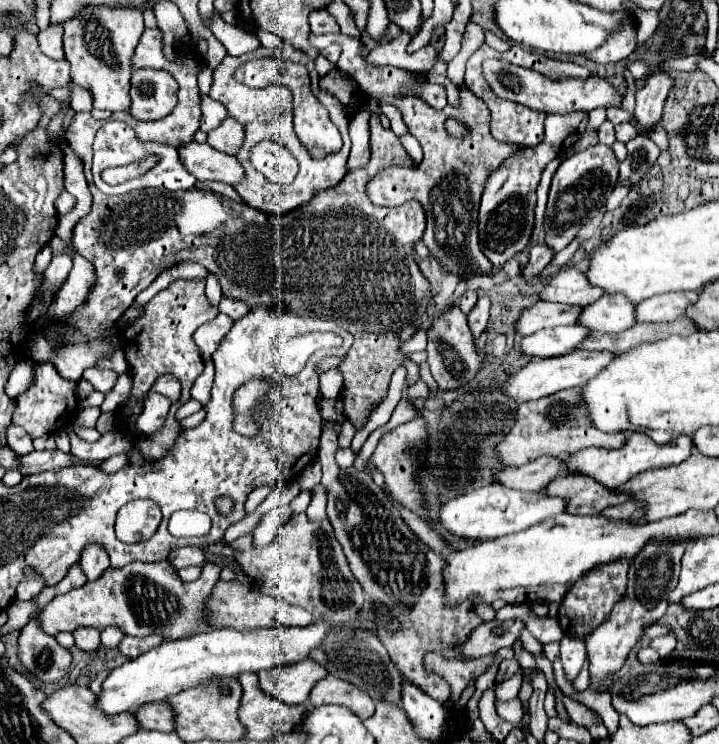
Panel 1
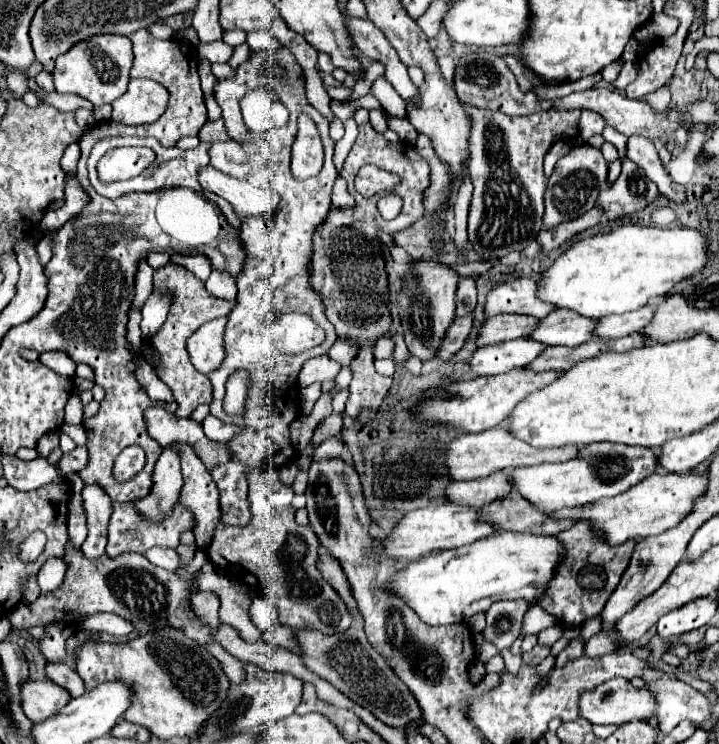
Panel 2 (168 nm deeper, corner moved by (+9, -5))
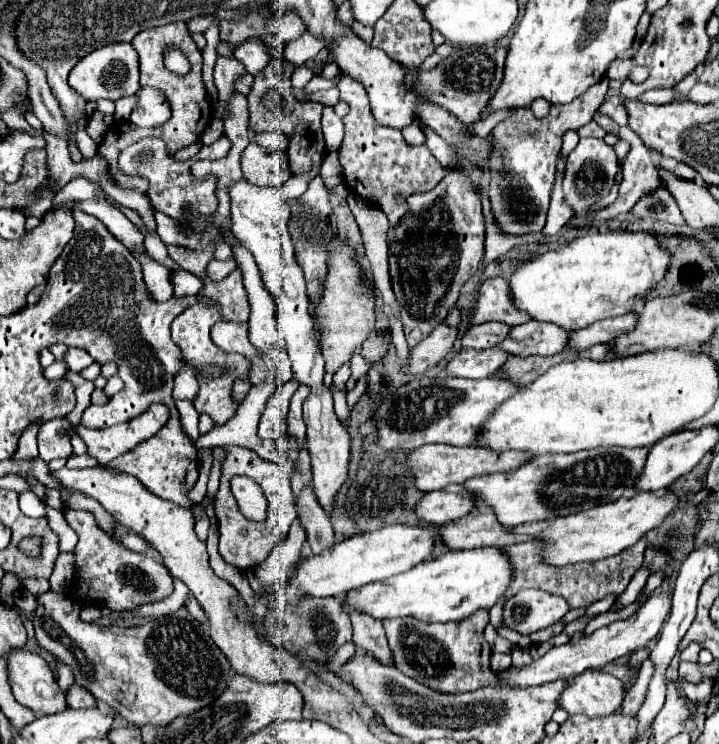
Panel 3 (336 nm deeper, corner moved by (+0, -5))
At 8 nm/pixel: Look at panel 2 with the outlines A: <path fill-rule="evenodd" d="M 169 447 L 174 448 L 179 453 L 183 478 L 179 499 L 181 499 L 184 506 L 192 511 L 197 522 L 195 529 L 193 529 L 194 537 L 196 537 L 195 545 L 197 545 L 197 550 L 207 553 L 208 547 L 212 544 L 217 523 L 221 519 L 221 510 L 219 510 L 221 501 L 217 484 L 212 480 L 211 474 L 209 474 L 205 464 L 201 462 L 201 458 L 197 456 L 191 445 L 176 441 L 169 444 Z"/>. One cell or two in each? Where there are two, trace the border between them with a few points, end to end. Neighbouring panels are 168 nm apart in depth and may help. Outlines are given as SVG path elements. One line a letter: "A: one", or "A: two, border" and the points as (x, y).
A: one

